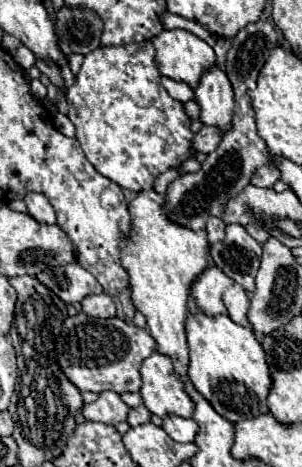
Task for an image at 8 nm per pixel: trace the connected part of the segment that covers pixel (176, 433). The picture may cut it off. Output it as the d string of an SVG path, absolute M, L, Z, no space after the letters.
M169 414L163 418L163 430L175 440L175 442L193 442L197 434L197 422L193 418L181 418L175 414Z

